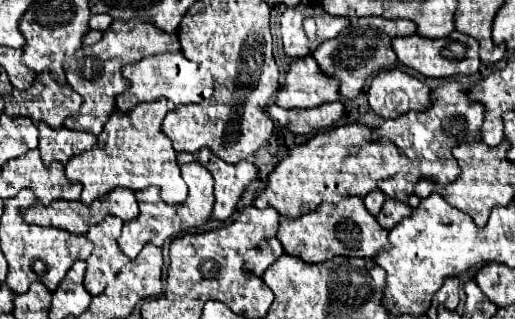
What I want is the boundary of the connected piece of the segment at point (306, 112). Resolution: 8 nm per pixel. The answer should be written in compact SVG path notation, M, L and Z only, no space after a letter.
M341 101L323 103L319 107L303 109L303 111L283 109L283 107L275 105L275 103L269 107L271 119L279 121L291 133L301 133L301 135L323 131L323 129L331 127L333 123L337 123L343 117L343 113L345 113L345 107L343 107Z

